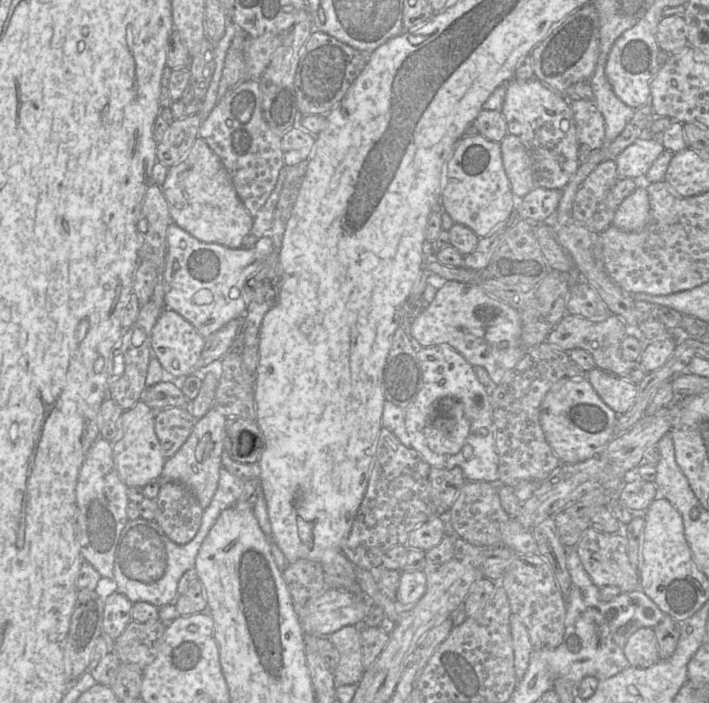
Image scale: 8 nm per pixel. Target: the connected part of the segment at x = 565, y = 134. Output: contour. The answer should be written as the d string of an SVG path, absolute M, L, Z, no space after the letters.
M536 78L527 82L510 80L501 109L508 133L517 136L528 149L533 163L536 185L563 190L579 168L580 142L569 99Z

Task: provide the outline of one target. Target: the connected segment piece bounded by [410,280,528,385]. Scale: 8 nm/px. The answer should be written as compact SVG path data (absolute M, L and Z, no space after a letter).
M448 280L438 290L430 306L414 319L410 335L421 347L439 344L451 346L472 366L484 367L496 385L501 383L505 374L518 364L528 350L521 340L522 320L519 310L488 295L476 283L455 280Z

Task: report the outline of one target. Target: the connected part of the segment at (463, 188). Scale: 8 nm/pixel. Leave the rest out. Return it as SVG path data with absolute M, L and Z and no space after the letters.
M480 134L463 138L448 162L441 197L441 206L453 222L467 226L479 238L485 237L505 224L516 210L517 199L504 170L500 143Z

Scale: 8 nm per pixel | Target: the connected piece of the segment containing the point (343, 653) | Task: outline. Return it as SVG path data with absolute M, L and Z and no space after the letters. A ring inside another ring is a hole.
M343 627L328 638L340 654L339 665L334 671L336 685L357 685L365 672L359 627Z

